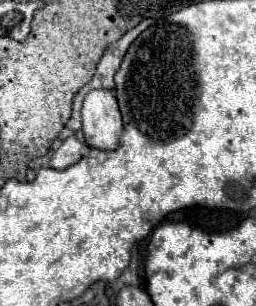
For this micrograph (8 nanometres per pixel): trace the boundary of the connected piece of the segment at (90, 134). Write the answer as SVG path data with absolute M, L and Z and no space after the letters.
M92 90L84 98L82 132L86 144L92 148L118 148L122 134L122 116L114 90Z

